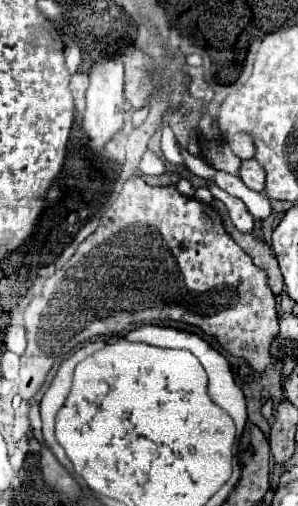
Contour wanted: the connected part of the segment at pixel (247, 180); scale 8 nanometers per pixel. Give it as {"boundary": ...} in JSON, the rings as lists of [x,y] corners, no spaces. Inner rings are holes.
{"boundary":[[[256,159],[242,161],[242,181],[248,189],[262,193],[266,187],[266,171],[262,171],[262,165]]]}

